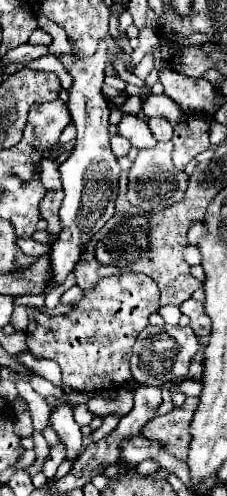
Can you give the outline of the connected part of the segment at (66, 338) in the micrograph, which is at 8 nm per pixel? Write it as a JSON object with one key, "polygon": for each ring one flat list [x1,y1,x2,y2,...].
{"polygon":[[130,272,120,276,102,278,92,290,86,290,78,302,72,304,72,310,60,316,44,316,38,308,28,308,28,318,36,322,34,332,26,332,28,352,36,358,56,360,62,370,62,386,72,388,82,394,100,394,102,390,122,388,132,382,130,374,130,354,138,334,148,326,148,316,160,308,160,290,152,278,146,274]]}

